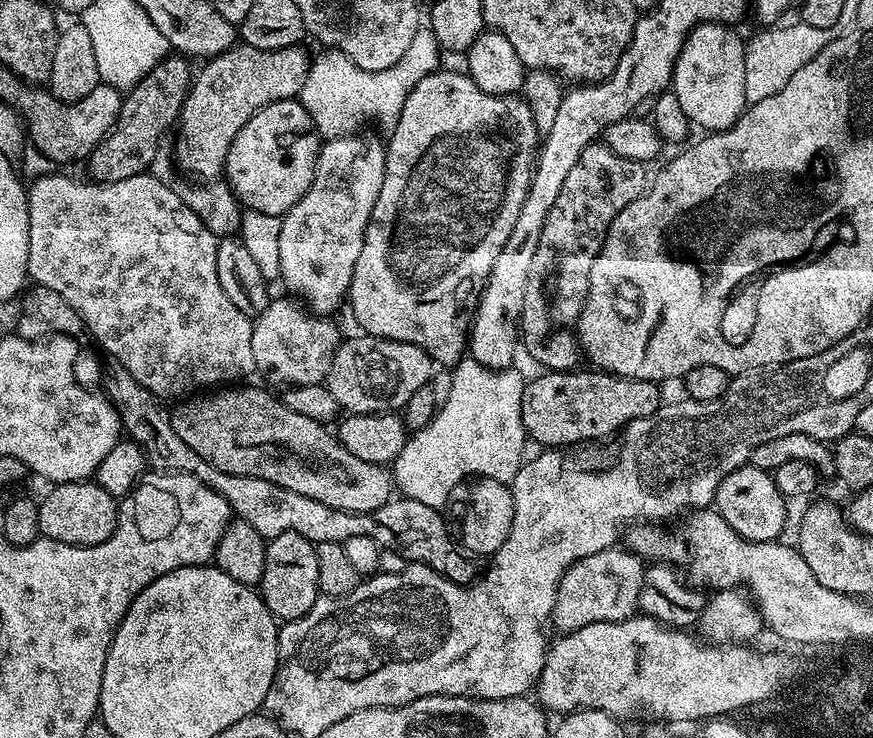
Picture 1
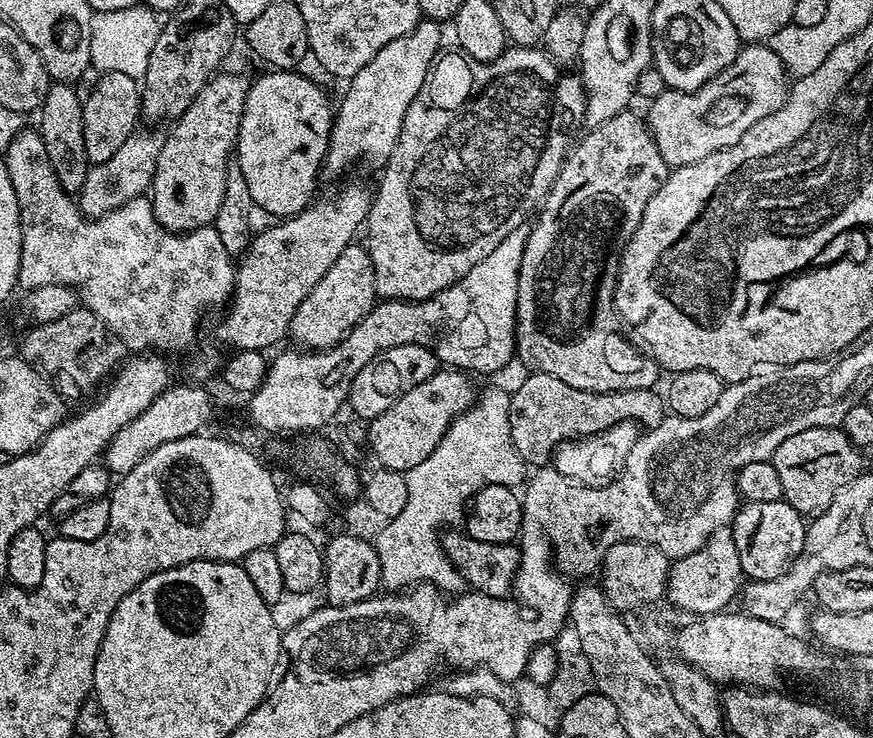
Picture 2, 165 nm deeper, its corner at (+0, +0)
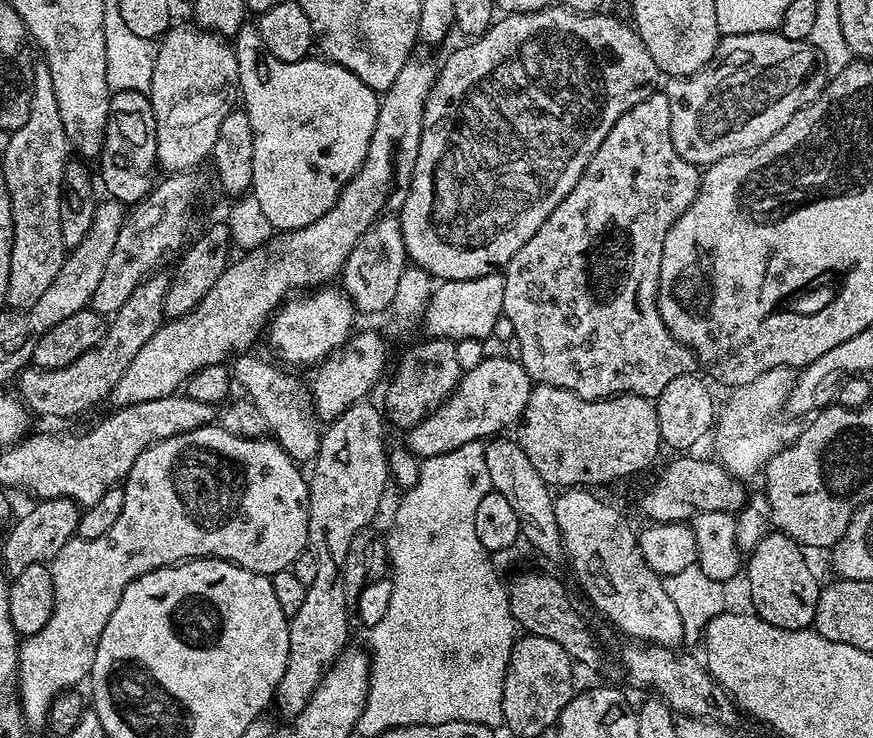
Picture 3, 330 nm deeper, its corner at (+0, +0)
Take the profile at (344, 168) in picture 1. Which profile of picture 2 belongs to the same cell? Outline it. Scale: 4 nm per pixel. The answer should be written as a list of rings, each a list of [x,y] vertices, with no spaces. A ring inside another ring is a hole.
[[[421,19],[410,34],[394,38],[358,74],[347,81],[348,93],[340,108],[335,109],[332,132],[328,135],[328,149],[322,165],[323,175],[340,176],[351,164],[365,160],[368,164],[383,165],[390,158],[406,118],[410,102],[422,90],[430,66],[438,59],[441,25],[434,20]]]

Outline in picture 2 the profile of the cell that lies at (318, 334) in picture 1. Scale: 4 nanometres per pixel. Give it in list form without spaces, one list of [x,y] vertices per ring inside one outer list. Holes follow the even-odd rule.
[[[360,242],[348,244],[346,250],[338,254],[334,266],[326,270],[322,282],[318,282],[318,286],[306,294],[302,306],[298,306],[292,319],[291,339],[296,339],[304,350],[332,348],[367,312],[372,311],[377,300],[374,266],[367,247]]]

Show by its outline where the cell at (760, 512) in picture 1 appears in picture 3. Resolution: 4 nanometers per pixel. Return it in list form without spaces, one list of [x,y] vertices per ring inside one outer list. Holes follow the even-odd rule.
[[[769,531],[751,549],[749,558],[746,560],[746,572],[748,568],[748,592],[752,595],[751,611],[761,620],[770,622],[770,626],[778,626],[786,630],[798,630],[799,628],[812,628],[816,618],[816,606],[822,587],[821,581],[816,581],[810,565],[804,561],[805,549],[791,540],[785,532]]]

